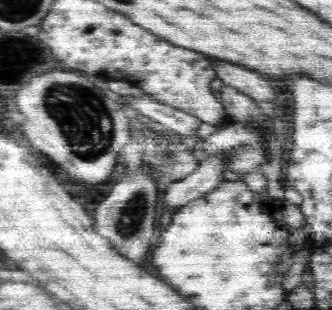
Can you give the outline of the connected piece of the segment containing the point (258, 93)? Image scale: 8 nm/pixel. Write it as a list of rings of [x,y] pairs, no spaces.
[[[214,64],[217,71],[217,78],[223,81],[224,85],[232,86],[236,90],[250,96],[258,102],[279,102],[274,100],[274,90],[268,88],[268,80],[262,78],[262,74],[254,74],[254,70],[246,70],[242,66],[232,64]]]

